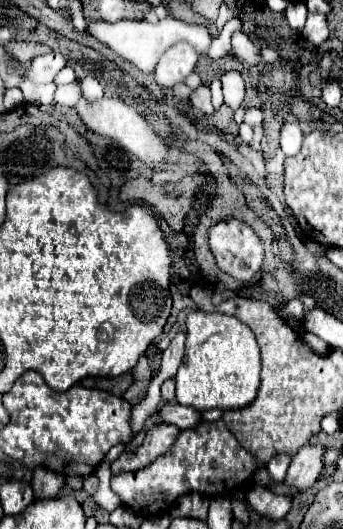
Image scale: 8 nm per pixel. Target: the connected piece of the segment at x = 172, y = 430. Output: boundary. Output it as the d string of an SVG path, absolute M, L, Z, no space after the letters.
M161 422L161 424L151 426L139 448L135 448L133 452L123 452L115 462L111 462L113 474L139 470L139 468L151 464L157 456L161 456L163 452L167 452L173 446L177 434L179 434L179 430L171 424Z

